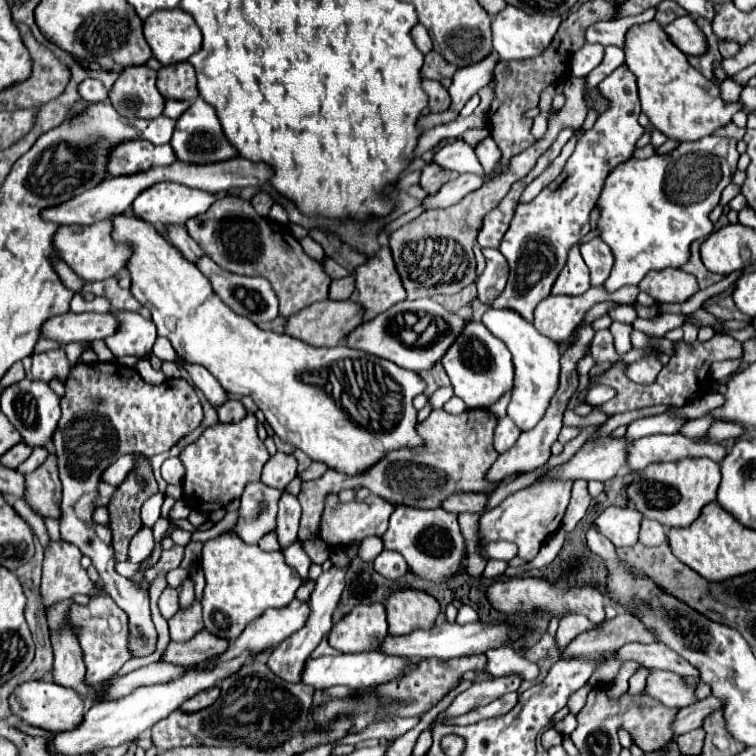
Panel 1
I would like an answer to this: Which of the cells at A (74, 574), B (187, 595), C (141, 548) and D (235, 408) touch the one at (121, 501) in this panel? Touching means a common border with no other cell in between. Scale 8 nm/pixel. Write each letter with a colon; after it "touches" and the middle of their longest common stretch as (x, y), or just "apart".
A: apart
B: apart
C: touches (130, 541)
D: apart

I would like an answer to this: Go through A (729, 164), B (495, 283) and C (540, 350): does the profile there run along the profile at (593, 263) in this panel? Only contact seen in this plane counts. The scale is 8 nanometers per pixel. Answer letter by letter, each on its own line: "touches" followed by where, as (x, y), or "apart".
A: touches (613, 258)
B: apart
C: apart

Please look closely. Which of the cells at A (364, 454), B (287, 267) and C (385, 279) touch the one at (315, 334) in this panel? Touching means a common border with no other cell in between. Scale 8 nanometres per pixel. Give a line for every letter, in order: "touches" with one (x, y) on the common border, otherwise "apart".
A: touches (308, 343)
B: touches (307, 306)
C: touches (357, 306)

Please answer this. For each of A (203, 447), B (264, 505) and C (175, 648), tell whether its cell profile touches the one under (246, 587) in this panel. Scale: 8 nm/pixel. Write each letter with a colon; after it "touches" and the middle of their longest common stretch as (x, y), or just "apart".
A: apart
B: touches (241, 539)
C: touches (216, 635)

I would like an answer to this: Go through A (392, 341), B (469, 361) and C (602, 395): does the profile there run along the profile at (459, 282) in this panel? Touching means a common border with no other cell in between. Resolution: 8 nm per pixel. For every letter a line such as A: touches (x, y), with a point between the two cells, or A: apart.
A: touches (419, 297)
B: apart
C: apart

